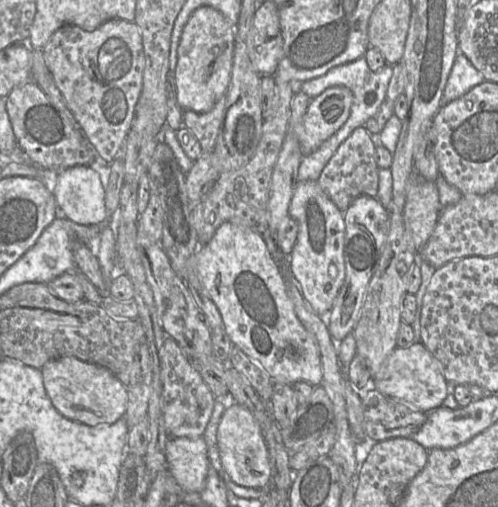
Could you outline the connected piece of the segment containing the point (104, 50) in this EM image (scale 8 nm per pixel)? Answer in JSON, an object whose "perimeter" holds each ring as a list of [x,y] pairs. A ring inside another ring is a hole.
{"perimeter":[[[121,19],[108,20],[91,32],[63,25],[50,36],[42,54],[54,84],[98,159],[111,163],[122,153],[142,88],[144,50],[138,26]]]}

